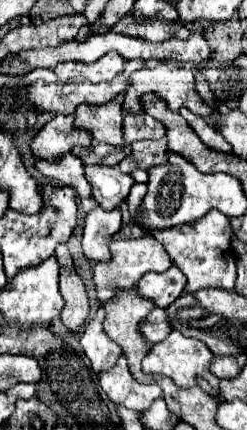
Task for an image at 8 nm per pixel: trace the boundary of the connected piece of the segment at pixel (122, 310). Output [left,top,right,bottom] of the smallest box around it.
[103,289,155,383]

